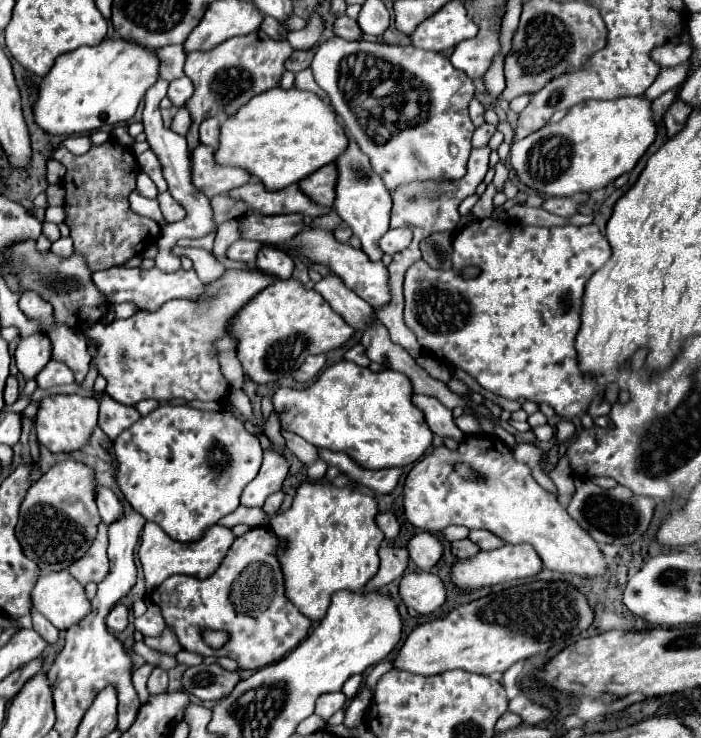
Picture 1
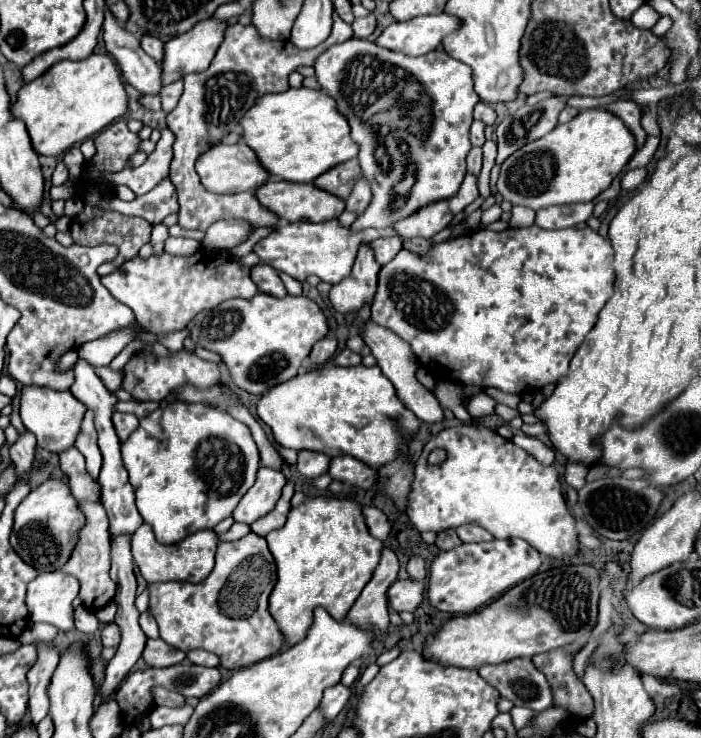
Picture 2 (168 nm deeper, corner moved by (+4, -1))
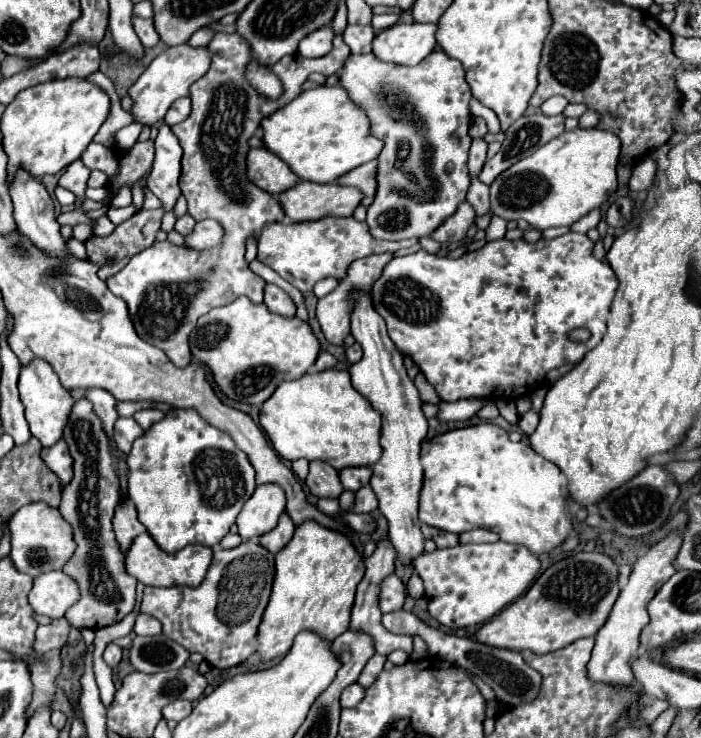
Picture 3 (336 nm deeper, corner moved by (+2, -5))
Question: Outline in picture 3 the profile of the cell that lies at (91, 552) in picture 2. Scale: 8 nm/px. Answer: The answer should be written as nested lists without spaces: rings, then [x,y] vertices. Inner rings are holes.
[[[87,398],[75,402],[63,430],[63,440],[73,456],[73,478],[63,486],[59,512],[73,526],[73,540],[77,544],[77,550],[63,566],[63,572],[71,576],[81,590],[79,602],[67,610],[65,618],[77,630],[97,630],[121,622],[135,606],[137,580],[125,572],[123,552],[119,550],[111,526],[113,510],[119,502],[119,478],[115,474],[117,456],[113,454],[111,440]]]

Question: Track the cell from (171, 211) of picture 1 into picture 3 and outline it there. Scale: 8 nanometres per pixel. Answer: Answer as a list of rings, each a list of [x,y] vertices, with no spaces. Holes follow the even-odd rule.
[[[169,124],[159,126],[159,136],[155,140],[155,162],[149,176],[149,190],[163,202],[163,210],[173,210],[181,190],[179,190],[179,172],[181,172],[181,146],[171,132]]]

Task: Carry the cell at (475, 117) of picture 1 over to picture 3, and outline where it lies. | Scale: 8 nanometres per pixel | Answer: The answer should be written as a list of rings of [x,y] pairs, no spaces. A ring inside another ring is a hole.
[[[475,138],[471,144],[471,150],[469,150],[469,172],[471,172],[471,176],[477,176],[481,172],[485,160],[487,160],[487,142]]]

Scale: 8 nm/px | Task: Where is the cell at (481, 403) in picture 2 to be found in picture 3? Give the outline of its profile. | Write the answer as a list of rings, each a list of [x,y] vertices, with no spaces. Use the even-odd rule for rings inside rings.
[[[457,400],[457,402],[439,402],[439,420],[469,420],[477,414],[477,410],[485,404],[485,400]]]

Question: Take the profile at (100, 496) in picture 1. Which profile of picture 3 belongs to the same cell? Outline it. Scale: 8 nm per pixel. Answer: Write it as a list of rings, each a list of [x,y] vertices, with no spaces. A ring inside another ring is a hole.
[[[65,440],[55,442],[55,446],[43,448],[41,454],[43,454],[43,462],[47,462],[47,468],[59,476],[61,484],[63,486],[69,484],[73,478],[73,458],[69,456]]]

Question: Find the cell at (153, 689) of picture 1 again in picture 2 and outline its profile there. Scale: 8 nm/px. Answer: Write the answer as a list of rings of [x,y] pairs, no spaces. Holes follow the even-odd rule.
[[[163,686],[153,688],[153,702],[155,706],[181,706],[185,698],[173,690],[165,690]]]

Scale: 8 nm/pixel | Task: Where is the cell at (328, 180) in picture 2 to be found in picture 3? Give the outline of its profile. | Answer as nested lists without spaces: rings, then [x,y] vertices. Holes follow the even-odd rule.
[[[371,160],[355,170],[351,170],[349,174],[341,176],[337,180],[337,184],[343,184],[343,186],[355,186],[359,188],[361,192],[365,192],[367,196],[375,196],[375,170],[377,170],[377,160]]]

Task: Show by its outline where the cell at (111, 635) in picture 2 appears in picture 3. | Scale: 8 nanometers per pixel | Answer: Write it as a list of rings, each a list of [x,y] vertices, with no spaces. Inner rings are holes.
[[[109,644],[109,646],[105,648],[105,652],[103,652],[103,660],[105,660],[111,668],[115,668],[115,666],[121,662],[121,648],[119,648],[117,644]]]

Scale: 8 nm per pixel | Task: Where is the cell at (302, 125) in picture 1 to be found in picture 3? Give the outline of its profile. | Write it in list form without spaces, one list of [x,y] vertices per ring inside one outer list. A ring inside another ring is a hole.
[[[317,86],[301,92],[295,102],[263,120],[263,142],[275,152],[301,180],[335,182],[349,170],[375,160],[383,150],[383,140],[371,134],[365,110],[351,102],[341,86]]]

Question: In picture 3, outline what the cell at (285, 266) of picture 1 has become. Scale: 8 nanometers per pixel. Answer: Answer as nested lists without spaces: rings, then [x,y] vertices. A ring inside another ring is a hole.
[[[267,284],[267,288],[265,288],[265,306],[279,316],[295,318],[295,310],[297,310],[295,302],[281,288],[277,288],[273,284]]]

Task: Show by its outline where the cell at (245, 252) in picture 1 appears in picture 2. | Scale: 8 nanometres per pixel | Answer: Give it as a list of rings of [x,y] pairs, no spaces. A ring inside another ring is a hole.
[[[327,220],[327,222],[321,222],[321,224],[293,222],[293,224],[283,224],[283,226],[279,226],[279,230],[261,238],[253,246],[253,252],[261,258],[261,262],[275,266],[277,270],[293,276],[299,282],[303,282],[307,276],[315,274],[323,282],[337,284],[337,282],[341,282],[343,278],[349,276],[349,270],[351,270],[351,266],[355,262],[355,256],[357,256],[357,248],[363,240],[373,242],[375,238],[393,236],[393,234],[397,234],[397,232],[393,232],[393,230],[373,230],[373,228],[361,230],[361,232],[349,232],[349,228],[339,226],[337,220]]]

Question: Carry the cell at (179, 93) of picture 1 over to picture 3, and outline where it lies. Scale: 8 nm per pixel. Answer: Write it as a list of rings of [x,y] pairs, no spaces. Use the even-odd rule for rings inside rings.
[[[181,98],[181,100],[177,100],[177,102],[171,106],[171,110],[169,110],[167,116],[165,116],[165,122],[167,122],[169,126],[175,126],[175,124],[183,122],[189,114],[191,114],[191,100],[189,100],[189,98]]]

